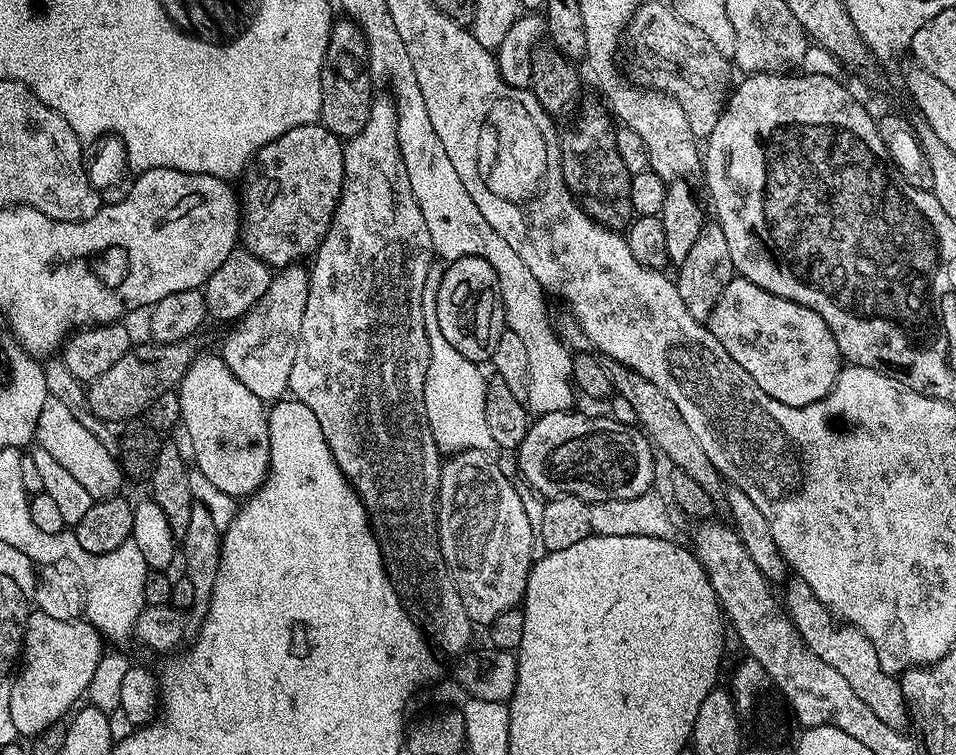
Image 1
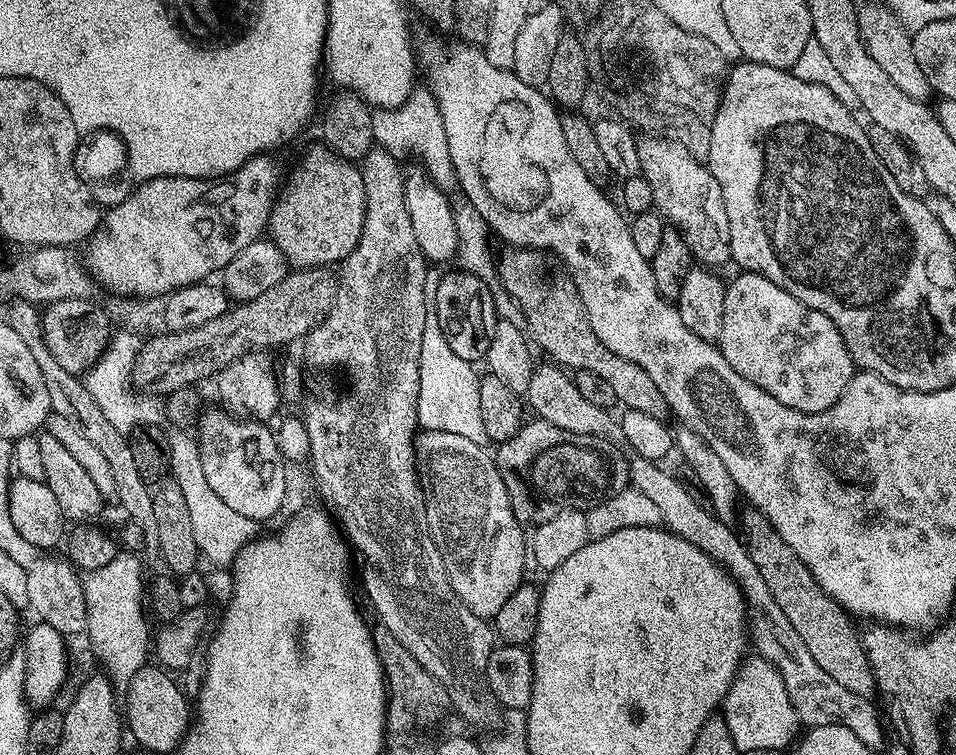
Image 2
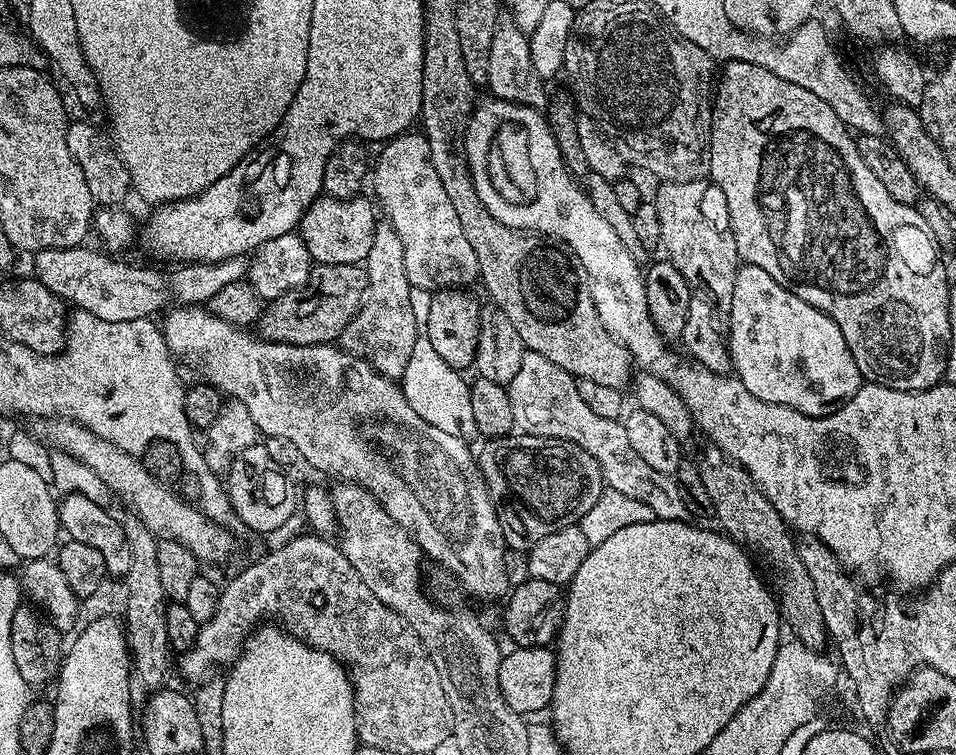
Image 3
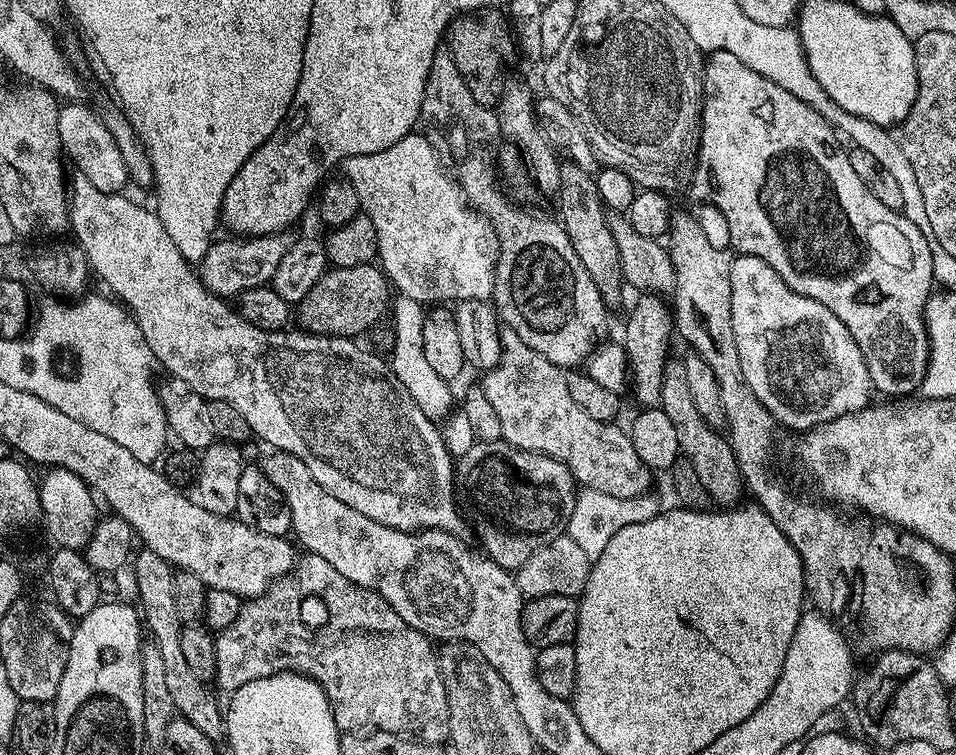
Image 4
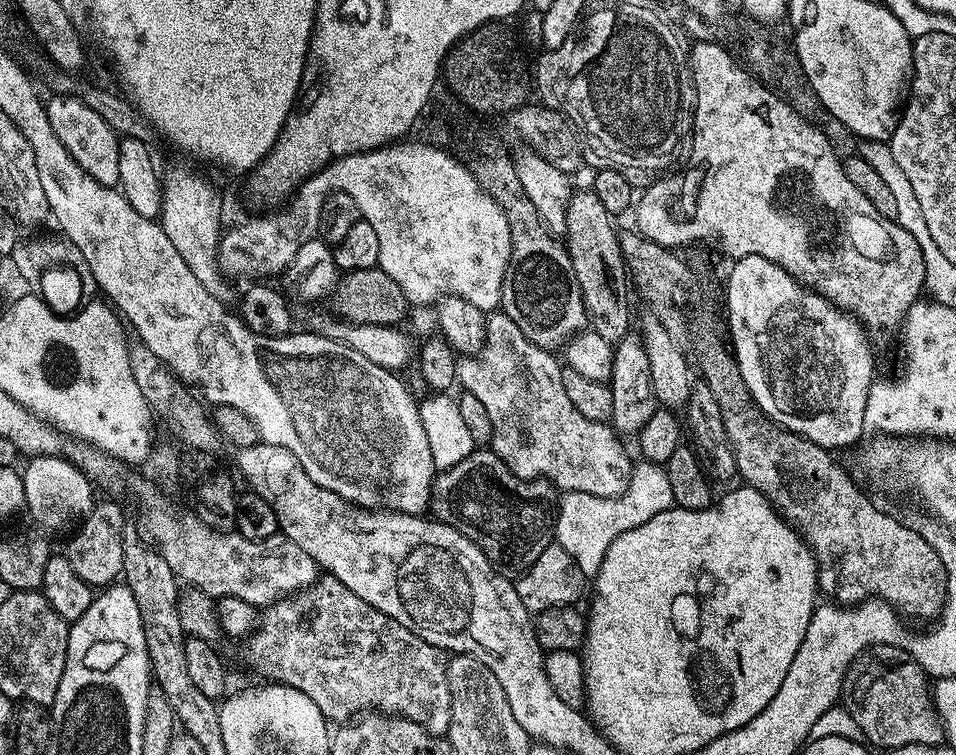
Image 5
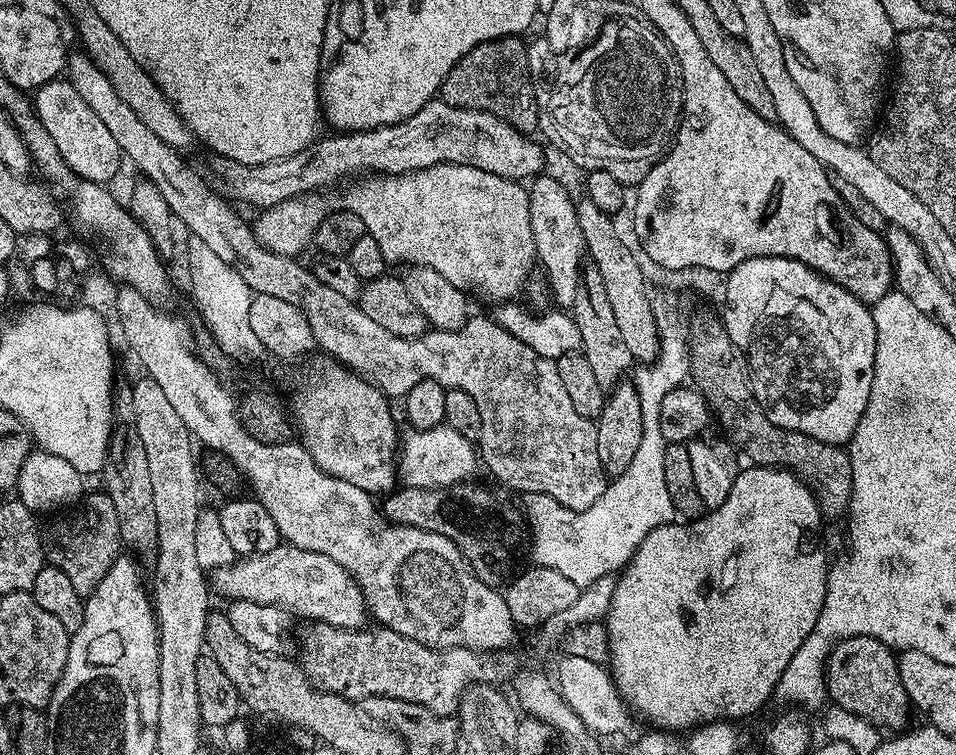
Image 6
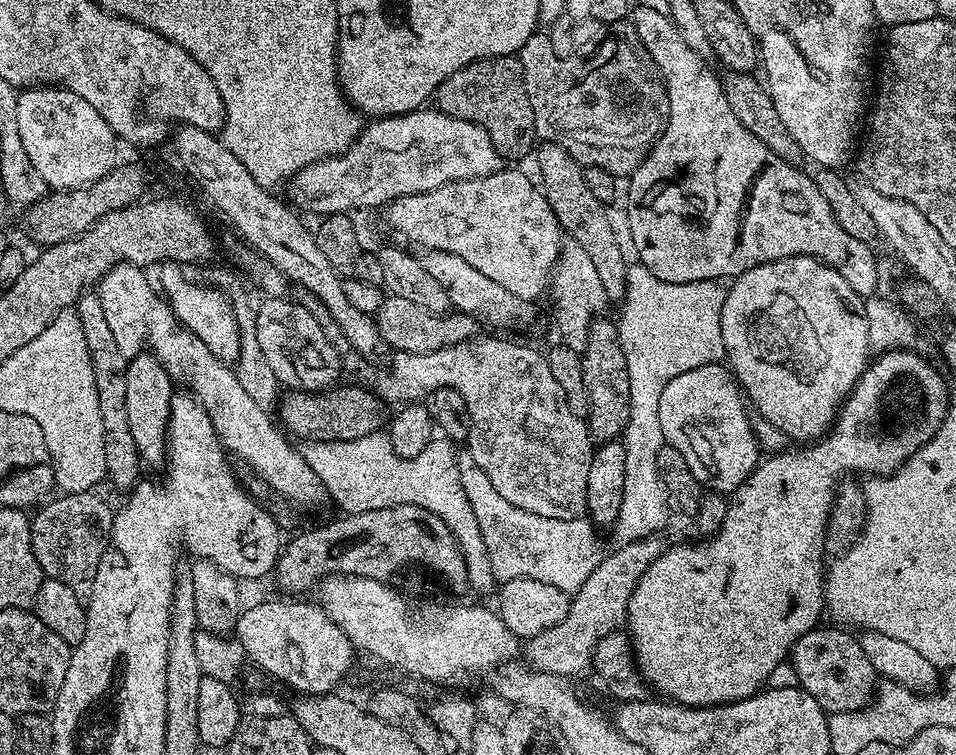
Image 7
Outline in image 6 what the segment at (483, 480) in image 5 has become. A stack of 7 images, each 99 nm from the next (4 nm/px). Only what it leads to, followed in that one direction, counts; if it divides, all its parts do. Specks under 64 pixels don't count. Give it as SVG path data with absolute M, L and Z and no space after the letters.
M463 482L446 488L404 486L393 491L385 499L389 500L382 504L382 512L393 524L414 526L450 538L460 547L461 554L468 561L468 567L475 572L479 580L500 586L505 583L504 576L513 575L516 551L519 550L520 543L523 540L525 543L526 540L522 516L502 497L495 496L486 485L474 483Z

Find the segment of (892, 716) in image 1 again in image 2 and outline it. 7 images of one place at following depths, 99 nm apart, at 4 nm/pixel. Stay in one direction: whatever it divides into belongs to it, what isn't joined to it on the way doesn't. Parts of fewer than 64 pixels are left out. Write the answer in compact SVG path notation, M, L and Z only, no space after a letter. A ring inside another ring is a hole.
M748 506L739 513L738 524L746 537L748 553L750 558L754 558L754 566L758 566L758 574L762 574L762 582L766 582L770 594L774 594L774 602L778 602L778 607L782 614L790 621L790 626L794 626L795 632L802 638L806 650L810 650L810 655L834 682L846 686L850 694L871 697L876 692L876 683L874 674L870 670L870 662L864 653L864 642L861 633L856 633L856 628L852 625L853 619L849 613L841 608L840 603L810 574L810 570L790 550L790 545L784 539L778 530L767 518L754 507ZM744 512L744 513L743 513ZM748 535L748 536L747 536Z

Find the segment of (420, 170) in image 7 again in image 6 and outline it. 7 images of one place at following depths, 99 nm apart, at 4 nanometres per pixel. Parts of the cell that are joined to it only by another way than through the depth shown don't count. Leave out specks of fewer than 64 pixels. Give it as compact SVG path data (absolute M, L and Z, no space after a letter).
M433 98L428 101L418 114L406 118L397 124L382 126L365 132L341 132L339 134L321 135L312 141L308 148L302 149L290 158L275 160L274 163L248 165L234 162L231 157L217 157L214 166L212 182L217 193L224 199L239 204L242 202L263 210L278 202L288 201L292 197L309 195L336 183L346 174L364 172L360 174L396 175L398 173L416 172L419 169L428 169L438 164L473 166L486 173L498 174L507 180L517 182L531 179L543 171L544 152L532 141L531 135L518 131L504 120L499 120L489 112L455 108L445 100Z

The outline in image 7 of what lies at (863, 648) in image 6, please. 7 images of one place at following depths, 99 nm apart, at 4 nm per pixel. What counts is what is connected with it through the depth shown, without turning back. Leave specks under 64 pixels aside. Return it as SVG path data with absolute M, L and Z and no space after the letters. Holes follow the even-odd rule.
M817 626L811 628L792 647L790 663L796 671L796 682L799 687L810 694L822 706L825 712L861 712L872 703L878 687L877 672L866 658L859 639L853 637L840 626L824 628ZM841 628L841 629L840 629Z

